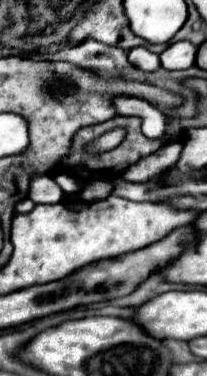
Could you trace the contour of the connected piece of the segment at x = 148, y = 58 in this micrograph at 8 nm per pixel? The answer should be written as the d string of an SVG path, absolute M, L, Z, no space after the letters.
M133 48L133 50L129 50L129 62L135 68L143 70L143 72L153 72L153 70L161 68L159 56L153 54L153 52L149 52L147 48Z

